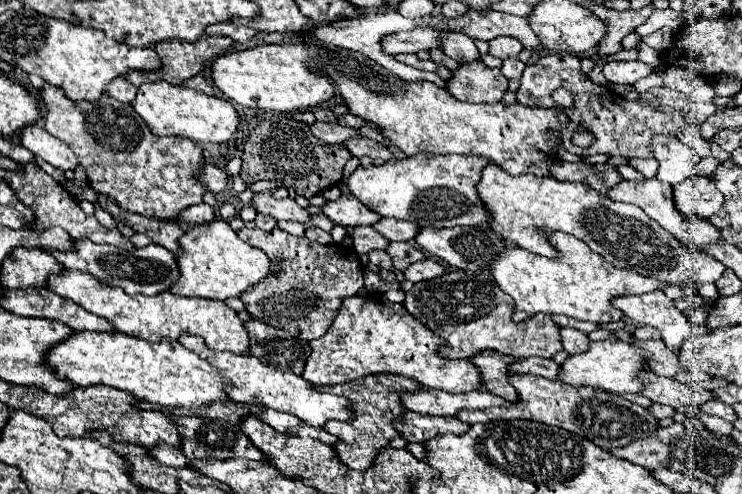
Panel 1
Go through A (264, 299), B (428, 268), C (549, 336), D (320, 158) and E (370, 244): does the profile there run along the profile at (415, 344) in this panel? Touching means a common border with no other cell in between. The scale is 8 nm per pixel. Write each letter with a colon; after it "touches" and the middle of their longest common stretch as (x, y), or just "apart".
A: touches (335, 317)
B: apart
C: touches (434, 333)
D: apart
E: apart

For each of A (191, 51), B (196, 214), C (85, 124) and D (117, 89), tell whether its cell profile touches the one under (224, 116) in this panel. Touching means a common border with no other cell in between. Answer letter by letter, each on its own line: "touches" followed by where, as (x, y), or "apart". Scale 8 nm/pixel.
A: touches (159, 81)
B: apart
C: touches (161, 135)
D: touches (135, 96)

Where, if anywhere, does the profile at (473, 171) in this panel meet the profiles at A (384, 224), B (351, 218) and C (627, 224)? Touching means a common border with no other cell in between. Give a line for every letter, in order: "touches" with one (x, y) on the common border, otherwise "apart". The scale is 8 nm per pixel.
A: touches (403, 219)
B: touches (365, 205)
C: touches (479, 195)

